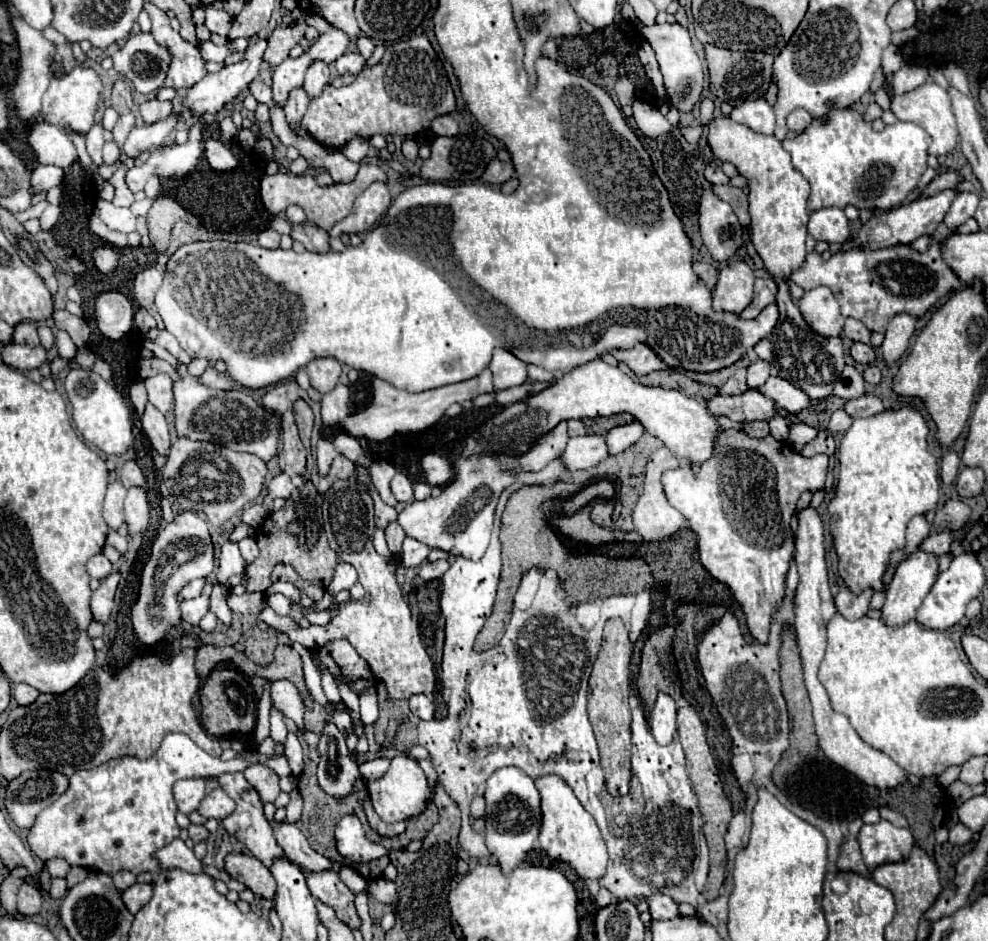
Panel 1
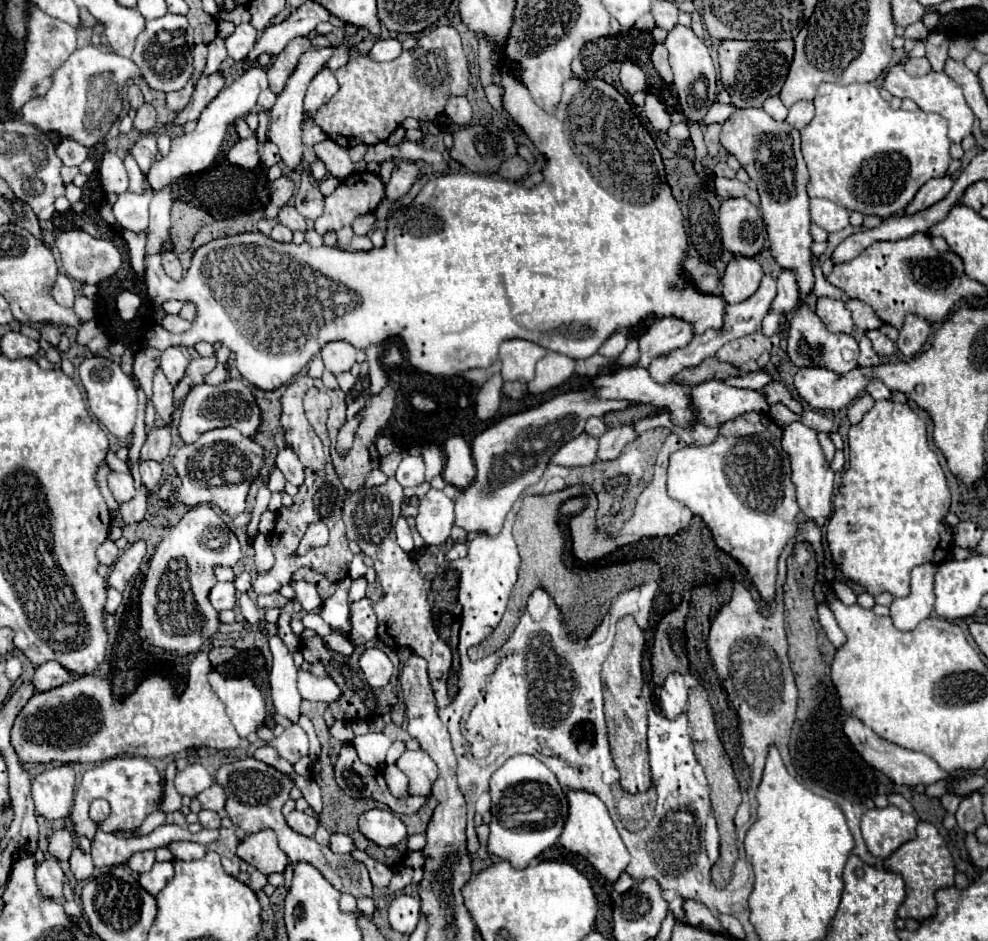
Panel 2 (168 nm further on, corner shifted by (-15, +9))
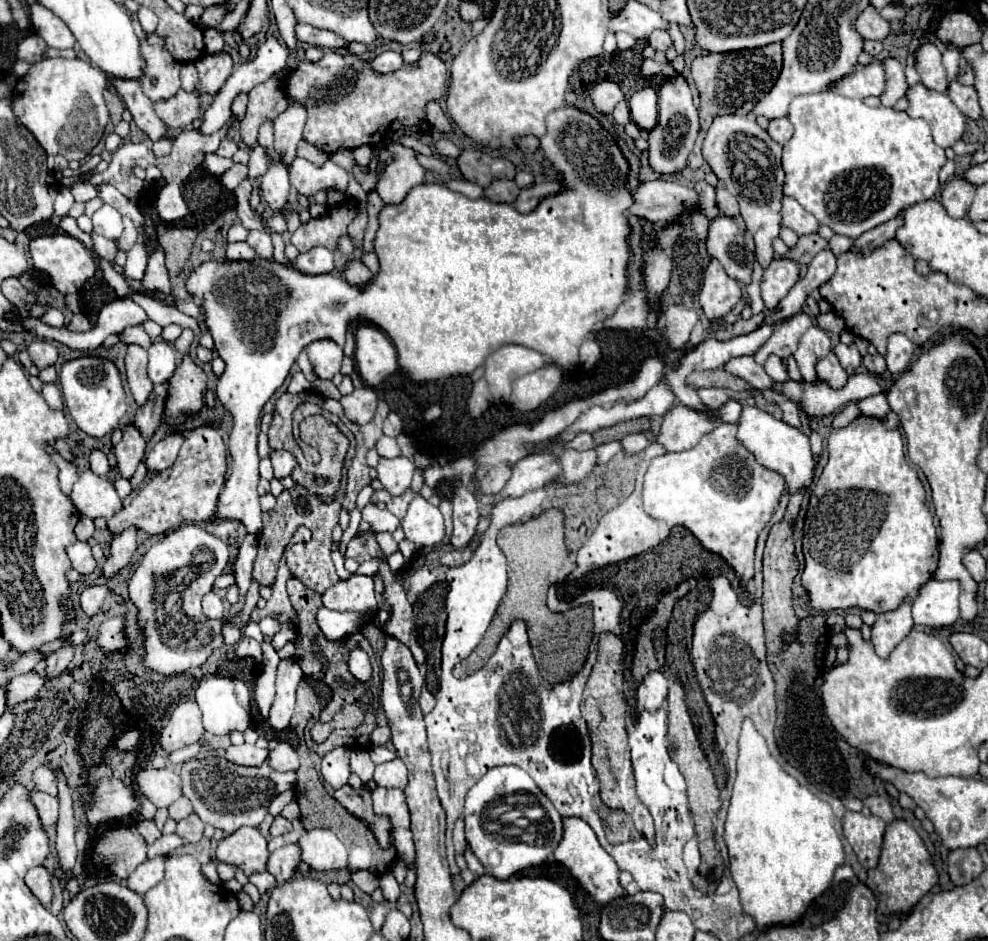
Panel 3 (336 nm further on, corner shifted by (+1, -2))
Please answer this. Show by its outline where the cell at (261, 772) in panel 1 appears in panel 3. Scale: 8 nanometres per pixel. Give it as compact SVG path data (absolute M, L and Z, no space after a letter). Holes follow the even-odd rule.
M240 744L240 746L228 746L226 748L226 758L234 764L240 766L258 766L264 762L264 758L268 756L266 750L258 748L256 744Z

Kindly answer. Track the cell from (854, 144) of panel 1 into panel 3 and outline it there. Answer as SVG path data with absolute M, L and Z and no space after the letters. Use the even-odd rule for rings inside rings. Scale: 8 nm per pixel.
M834 92L794 98L788 118L794 126L794 136L782 150L782 168L786 172L784 194L796 198L820 224L830 226L834 234L858 238L866 230L896 218L904 208L934 198L940 190L938 172L946 164L946 154L934 144L930 126L924 120L914 120L894 108L870 108L862 100L844 98Z

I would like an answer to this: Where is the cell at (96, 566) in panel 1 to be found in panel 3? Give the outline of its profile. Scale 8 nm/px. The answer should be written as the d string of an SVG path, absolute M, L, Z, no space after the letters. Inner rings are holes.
M76 542L76 544L68 546L66 552L68 552L68 558L70 558L74 570L78 570L80 574L92 574L94 572L96 560L92 558L90 546L86 542Z

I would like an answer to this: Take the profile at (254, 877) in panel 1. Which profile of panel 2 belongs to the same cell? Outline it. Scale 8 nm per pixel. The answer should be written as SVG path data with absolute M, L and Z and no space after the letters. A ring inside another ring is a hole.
M264 829L248 835L240 845L236 855L244 859L248 865L254 865L260 873L284 873L288 865L286 853L278 847L276 833L272 829Z

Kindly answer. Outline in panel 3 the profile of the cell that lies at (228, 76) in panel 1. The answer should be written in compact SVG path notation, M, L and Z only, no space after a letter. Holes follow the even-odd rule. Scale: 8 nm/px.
M296 24L296 38L304 44L318 46L318 48L332 48L332 50L348 48L348 42L342 36L338 36L330 30L320 30L320 28L308 26L308 24Z

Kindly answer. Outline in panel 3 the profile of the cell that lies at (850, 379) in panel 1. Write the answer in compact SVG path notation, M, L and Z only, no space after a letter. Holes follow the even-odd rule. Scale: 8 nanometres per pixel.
M884 392L860 400L858 406L860 406L860 410L862 410L864 416L874 416L874 418L884 418L890 412L890 404L888 404Z

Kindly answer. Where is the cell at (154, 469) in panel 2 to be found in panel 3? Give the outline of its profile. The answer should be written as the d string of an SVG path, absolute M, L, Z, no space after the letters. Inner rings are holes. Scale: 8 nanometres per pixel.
M130 422L124 430L122 440L114 446L116 450L116 460L118 460L118 470L120 476L124 478L132 478L136 466L144 460L146 454L146 440L140 434L140 430L136 428L134 422Z

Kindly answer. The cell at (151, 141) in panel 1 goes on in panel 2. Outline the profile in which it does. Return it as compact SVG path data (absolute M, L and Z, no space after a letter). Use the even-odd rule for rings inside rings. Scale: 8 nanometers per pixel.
M214 73L210 77L202 77L198 83L196 83L196 89L194 89L194 95L190 99L190 103L176 113L176 117L166 123L166 127L182 127L186 121L196 121L200 117L200 113L208 107L208 103L220 93L220 89L224 87L224 75L222 73Z

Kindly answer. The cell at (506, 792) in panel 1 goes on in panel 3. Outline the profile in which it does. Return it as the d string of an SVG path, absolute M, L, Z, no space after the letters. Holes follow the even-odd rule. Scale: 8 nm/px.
M498 766L488 770L466 794L464 806L466 842L474 856L484 864L490 876L498 880L508 880L512 874L544 864L554 848L562 840L562 816L552 806L552 802L542 794L536 782L518 766ZM516 818L528 818L532 824L542 820L536 834L526 834L526 830L516 828L512 822Z

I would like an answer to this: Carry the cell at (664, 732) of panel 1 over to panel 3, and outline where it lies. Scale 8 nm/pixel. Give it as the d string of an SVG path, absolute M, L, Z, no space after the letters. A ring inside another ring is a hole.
M648 672L644 680L638 684L636 700L646 710L658 710L668 696L668 680L662 672Z

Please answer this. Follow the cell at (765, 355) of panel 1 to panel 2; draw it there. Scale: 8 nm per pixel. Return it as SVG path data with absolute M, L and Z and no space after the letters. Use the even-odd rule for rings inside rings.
M768 311L768 315L762 321L762 333L766 337L772 337L776 333L780 333L780 315L774 311Z

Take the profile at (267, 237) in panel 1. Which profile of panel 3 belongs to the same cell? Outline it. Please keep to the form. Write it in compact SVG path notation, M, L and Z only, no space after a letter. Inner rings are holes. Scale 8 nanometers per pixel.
M252 230L246 238L246 242L254 248L254 252L260 256L260 258L266 258L270 260L272 258L272 240L266 232L260 232L260 230Z

